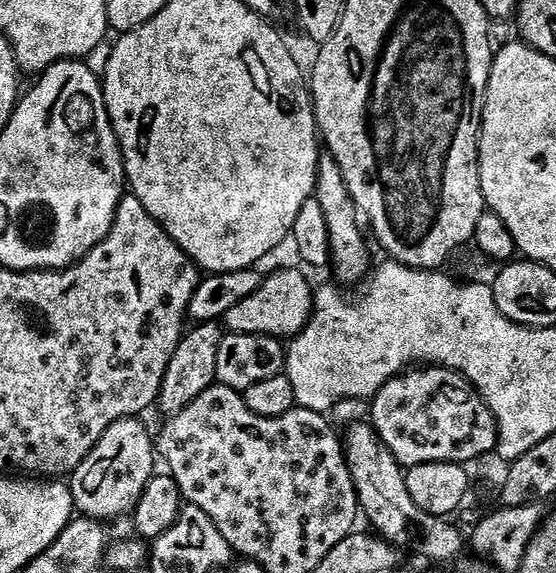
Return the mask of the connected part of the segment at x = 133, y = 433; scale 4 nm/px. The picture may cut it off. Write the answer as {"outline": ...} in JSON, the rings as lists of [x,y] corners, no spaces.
{"outline":[[[139,418],[123,419],[110,425],[110,429],[106,429],[106,433],[102,433],[98,445],[94,445],[94,449],[90,449],[86,461],[82,461],[82,465],[78,465],[78,469],[72,472],[70,499],[75,510],[76,507],[80,510],[77,512],[81,516],[97,521],[109,521],[108,519],[120,519],[123,515],[131,516],[135,512],[136,502],[142,497],[146,485],[158,467],[158,455],[154,450],[153,436],[151,434],[148,436],[147,429],[140,422]]]}

